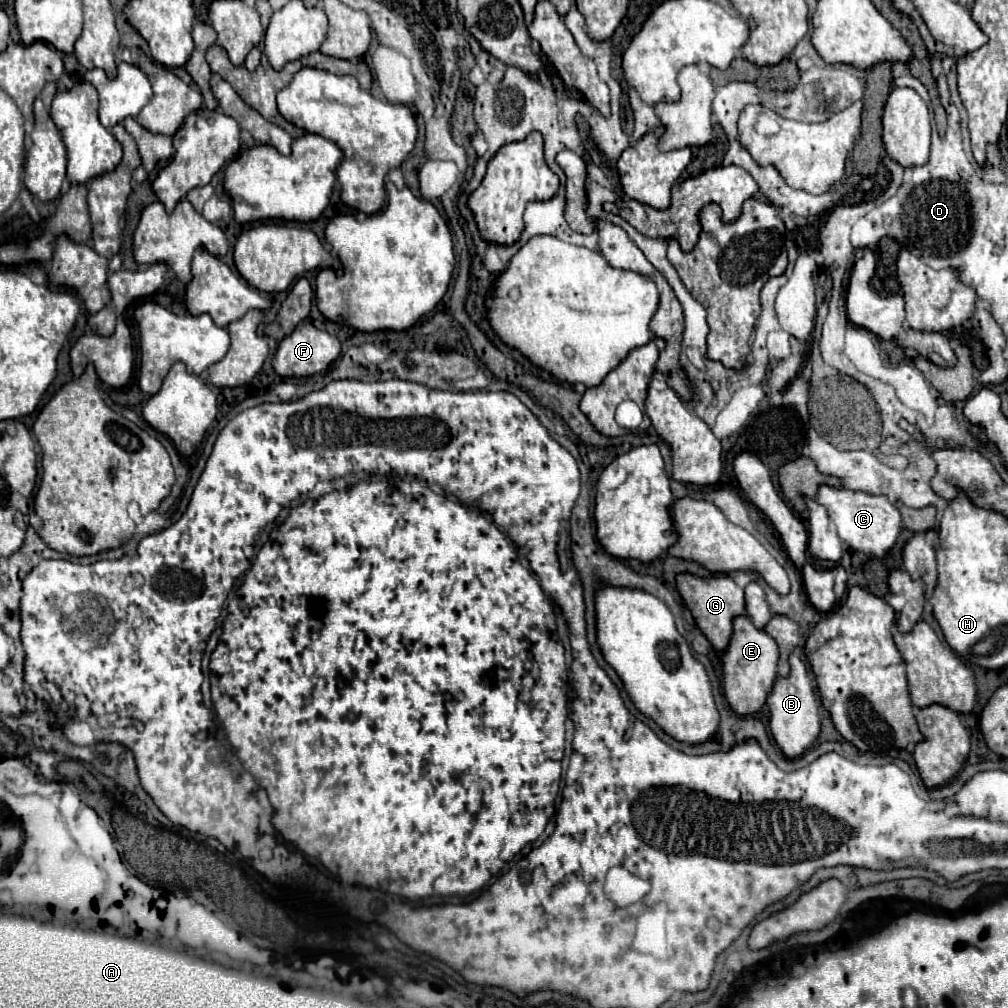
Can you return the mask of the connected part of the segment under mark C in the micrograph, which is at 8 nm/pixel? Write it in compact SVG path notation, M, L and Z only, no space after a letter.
M821 486L817 492L817 502L825 506L831 522L837 528L839 538L853 550L859 550L873 558L883 558L895 546L901 532L901 514L887 498L853 492L847 488Z

